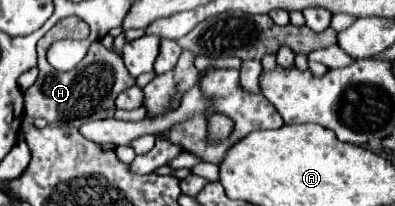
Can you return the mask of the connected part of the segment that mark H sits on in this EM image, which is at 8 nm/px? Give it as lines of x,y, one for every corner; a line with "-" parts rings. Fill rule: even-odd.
76,16
60,20
40,42
38,42
38,78
24,92
24,114
28,118
44,118
46,122
68,122
76,118
86,118
100,110
112,110
114,100
122,90
128,90
136,84
136,78
130,78
122,56
104,48
98,40
90,44
86,58
70,72
54,70
46,60
46,50
52,42
60,38
88,38
90,28

